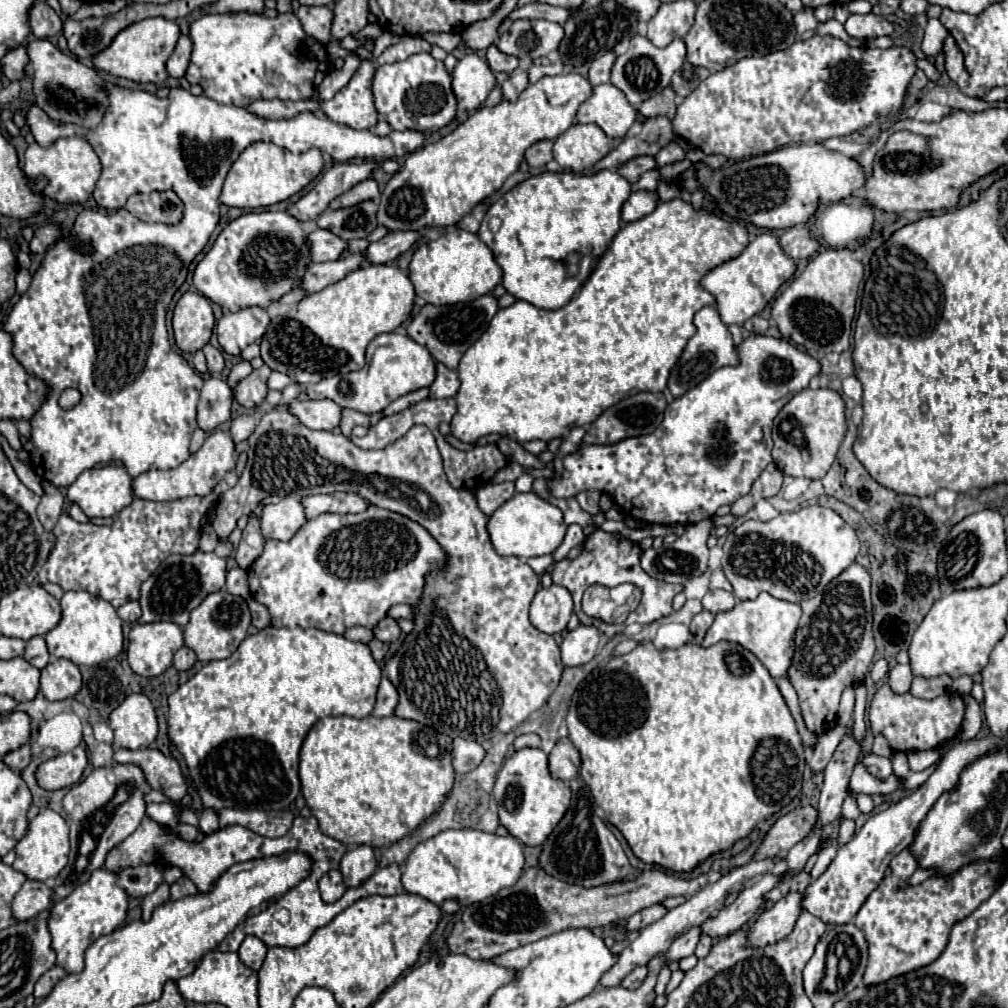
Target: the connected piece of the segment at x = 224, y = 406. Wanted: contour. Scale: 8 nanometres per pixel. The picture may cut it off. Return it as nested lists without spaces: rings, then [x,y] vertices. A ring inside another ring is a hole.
[[[208,378],[200,390],[198,426],[204,432],[216,430],[222,422],[230,420],[232,388],[218,378]]]

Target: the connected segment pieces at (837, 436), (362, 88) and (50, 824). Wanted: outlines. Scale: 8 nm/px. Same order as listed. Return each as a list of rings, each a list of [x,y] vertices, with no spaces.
[[[806,388],[778,412],[772,426],[772,458],[776,466],[788,476],[822,478],[832,466],[838,446],[846,434],[844,400],[838,392],[828,388]]]
[[[362,60],[356,74],[350,82],[336,92],[332,100],[320,102],[320,110],[334,122],[346,124],[354,130],[372,128],[378,120],[372,96],[372,78],[374,78],[374,60]]]
[[[48,808],[40,810],[38,816],[34,820],[30,820],[24,838],[16,844],[14,852],[16,852],[16,860],[14,860],[12,868],[22,872],[28,880],[46,882],[50,878],[56,878],[60,874],[60,870],[68,864],[70,842],[68,842],[68,824],[66,824],[66,820],[54,810],[48,810]]]

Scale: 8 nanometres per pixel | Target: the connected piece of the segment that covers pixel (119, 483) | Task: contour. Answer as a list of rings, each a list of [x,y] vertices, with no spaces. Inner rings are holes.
[[[122,466],[84,470],[70,484],[68,500],[78,504],[88,518],[116,516],[132,502],[132,478]]]

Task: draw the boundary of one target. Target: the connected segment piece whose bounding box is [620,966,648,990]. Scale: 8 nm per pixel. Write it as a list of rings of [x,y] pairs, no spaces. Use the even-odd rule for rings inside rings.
[[[638,966],[638,968],[634,968],[634,970],[620,982],[620,986],[622,986],[622,988],[628,988],[628,990],[634,990],[634,988],[638,988],[638,986],[642,984],[642,980],[646,978],[646,974],[648,974],[648,968],[646,968],[646,966]]]

